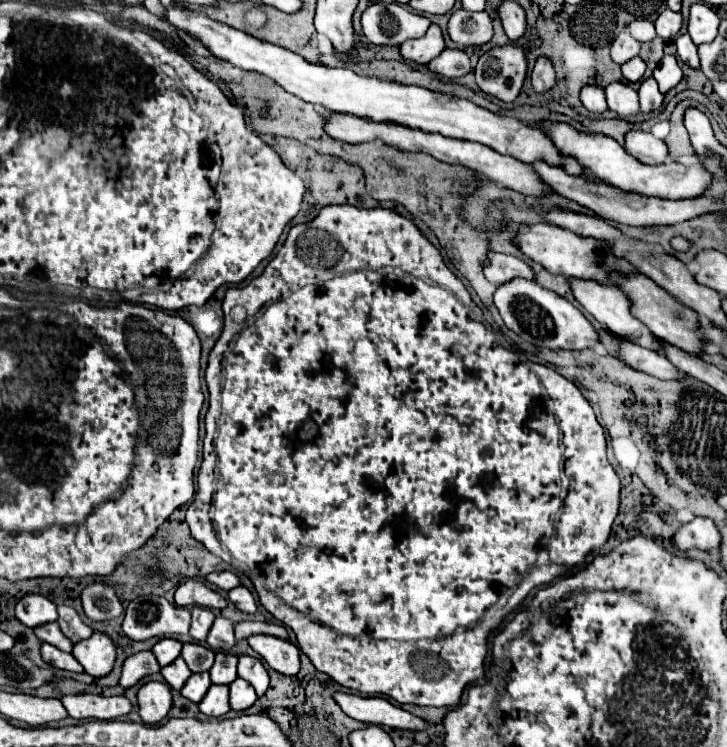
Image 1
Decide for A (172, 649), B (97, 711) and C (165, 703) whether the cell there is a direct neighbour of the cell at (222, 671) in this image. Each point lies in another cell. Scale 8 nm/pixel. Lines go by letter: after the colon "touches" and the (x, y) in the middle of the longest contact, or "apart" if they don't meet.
A: apart
B: apart
C: apart

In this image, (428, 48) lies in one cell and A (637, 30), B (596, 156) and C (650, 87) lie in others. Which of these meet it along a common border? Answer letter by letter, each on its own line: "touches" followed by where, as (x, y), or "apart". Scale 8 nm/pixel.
A: apart
B: apart
C: apart

